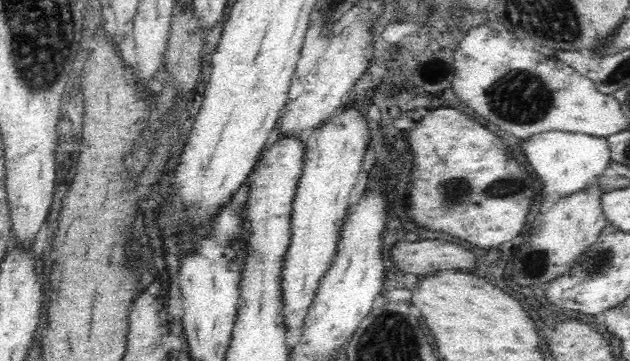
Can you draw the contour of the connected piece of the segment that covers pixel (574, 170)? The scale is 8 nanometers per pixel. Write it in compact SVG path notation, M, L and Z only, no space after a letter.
M547 131L531 135L520 147L525 159L541 179L542 195L545 195L543 200L553 194L565 197L565 195L581 191L581 188L591 183L593 177L598 178L602 175L603 170L612 161L607 138L593 137L583 133Z

